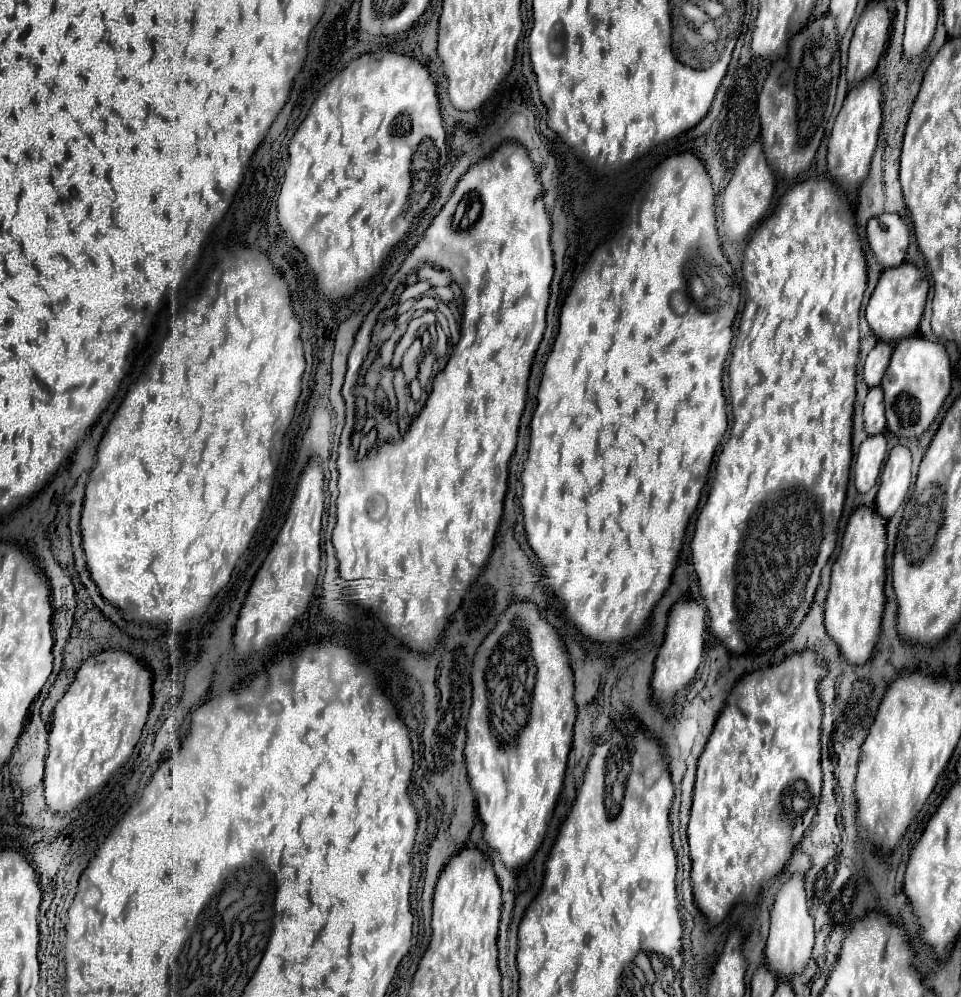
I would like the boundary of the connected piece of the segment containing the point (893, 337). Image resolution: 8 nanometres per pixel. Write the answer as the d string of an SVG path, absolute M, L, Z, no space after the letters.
M902 263L902 267L894 267L894 271L884 271L866 307L866 319L870 323L870 329L880 341L888 343L896 343L916 335L924 313L926 297L928 297L928 281L916 265Z

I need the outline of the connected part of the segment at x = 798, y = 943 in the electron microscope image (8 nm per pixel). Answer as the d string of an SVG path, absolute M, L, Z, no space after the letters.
M792 875L790 881L786 881L772 905L770 911L770 935L766 943L766 963L770 971L778 979L790 981L794 975L802 975L806 969L810 957L812 957L812 945L814 945L814 919L808 913L806 905L806 891L804 891L804 877Z

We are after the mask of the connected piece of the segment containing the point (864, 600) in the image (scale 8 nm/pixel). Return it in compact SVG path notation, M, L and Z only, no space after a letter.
M858 507L848 519L840 553L832 567L832 583L826 599L826 629L838 643L846 661L862 665L870 659L882 633L884 581L886 581L886 521L870 507Z

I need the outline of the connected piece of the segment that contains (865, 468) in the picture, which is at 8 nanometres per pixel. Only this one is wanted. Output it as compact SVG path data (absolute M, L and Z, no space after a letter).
M884 435L868 437L860 445L856 465L854 465L854 483L860 493L868 493L876 485L884 457L886 457L886 437Z

